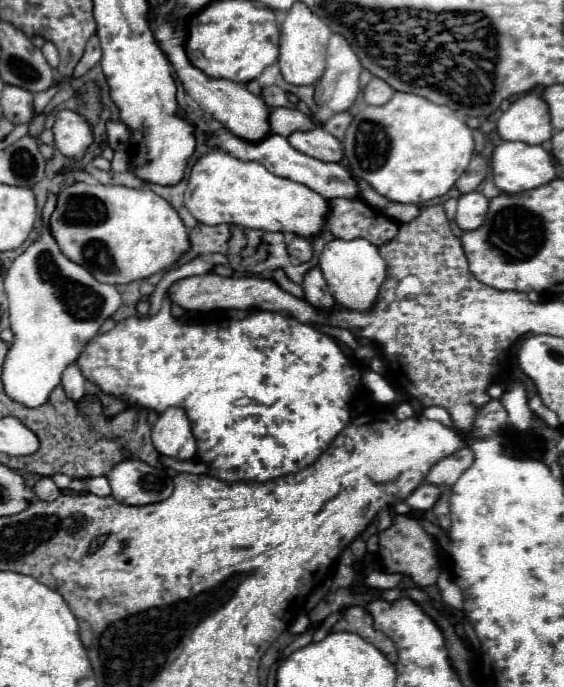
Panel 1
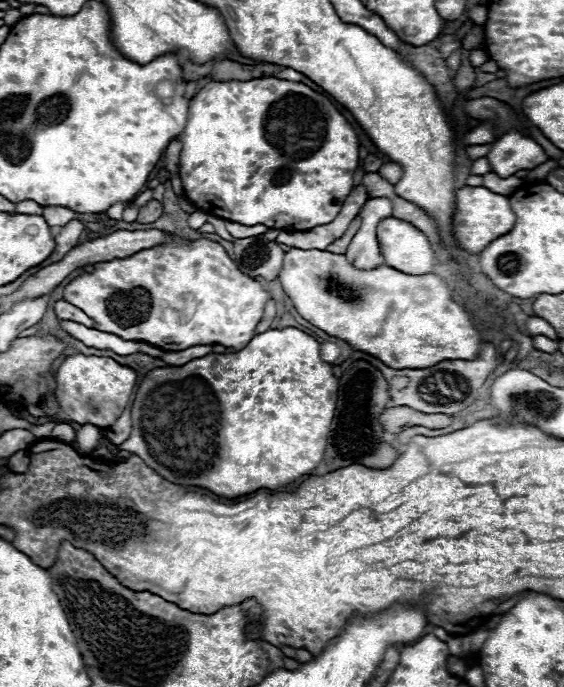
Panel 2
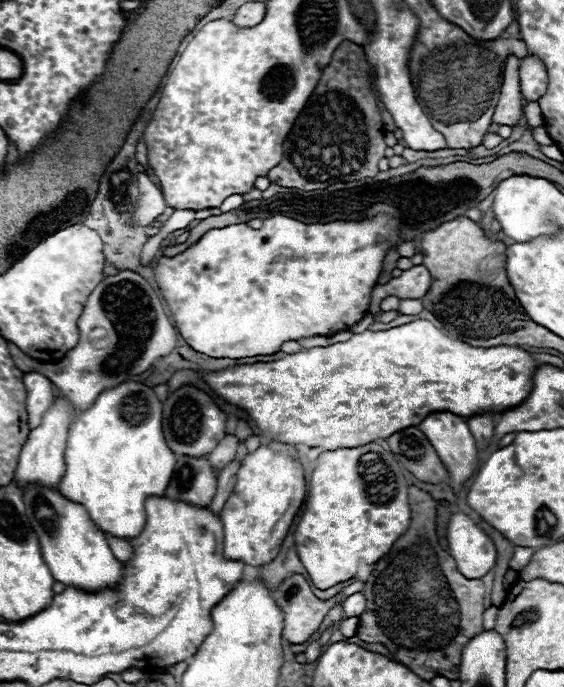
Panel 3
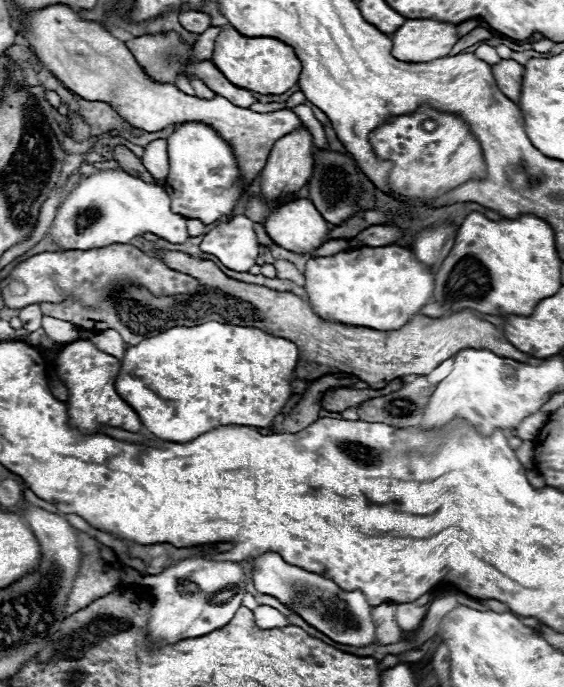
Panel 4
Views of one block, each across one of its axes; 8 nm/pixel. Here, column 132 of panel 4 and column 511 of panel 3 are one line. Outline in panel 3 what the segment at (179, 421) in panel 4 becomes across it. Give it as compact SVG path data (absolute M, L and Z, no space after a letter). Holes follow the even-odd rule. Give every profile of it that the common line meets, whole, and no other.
M414 320L390 330L366 330L362 334L354 334L350 340L346 342L336 342L330 346L316 346L310 350L300 350L296 354L288 354L282 360L276 362L256 362L256 364L244 364L244 366L236 366L236 368L228 368L228 370L220 370L220 372L210 372L206 376L208 384L212 390L216 390L218 396L222 396L224 400L228 400L230 404L236 404L238 408L246 410L250 414L250 418L256 422L256 426L270 434L272 438L280 440L280 442L288 442L288 444L306 444L310 448L320 448L320 450L336 450L336 448L356 448L356 446L364 446L368 442L376 442L378 438L388 438L392 436L392 432L398 432L400 428L408 428L408 426L418 426L428 414L432 412L452 412L456 416L462 416L464 420L468 420L470 416L476 414L502 414L508 408L520 406L532 392L532 376L536 372L536 368L540 366L540 362L536 362L532 358L532 354L520 346L490 346L490 348L478 348L478 346L470 346L462 340L454 340L450 336L446 336L444 332L440 332L432 322L428 320Z

